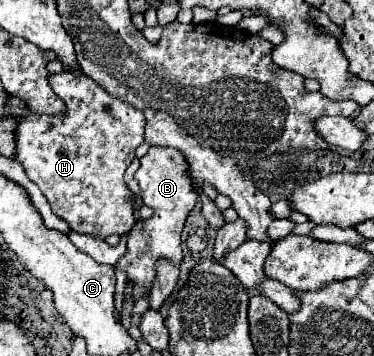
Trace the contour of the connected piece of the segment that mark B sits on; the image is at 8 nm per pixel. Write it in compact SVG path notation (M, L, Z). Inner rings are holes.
M150 147L148 153L140 159L140 169L136 171L136 181L140 185L140 191L142 191L142 199L144 199L144 205L152 207L154 209L154 217L148 219L148 221L138 221L132 231L130 231L130 237L128 237L128 253L118 261L118 265L128 273L128 281L134 283L134 299L140 299L146 291L152 289L152 281L156 277L154 273L154 265L160 257L166 257L170 259L176 267L180 265L182 261L182 241L180 241L180 235L182 235L182 227L186 223L186 217L188 213L194 209L196 201L198 201L198 195L194 191L194 181L190 177L190 167L186 165L186 157L182 157L182 153L178 153L178 149L170 149L170 147Z

